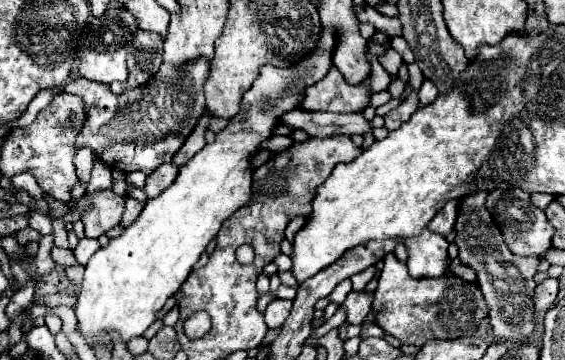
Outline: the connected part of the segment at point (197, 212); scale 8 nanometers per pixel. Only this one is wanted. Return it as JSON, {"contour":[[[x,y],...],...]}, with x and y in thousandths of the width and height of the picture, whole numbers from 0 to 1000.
{"contour":[[[572,72],[558,139],[522,183],[462,183],[458,217],[430,261],[423,317],[405,333],[381,394],[317,467],[310,506],[278,550],[260,556],[246,606],[211,661],[196,661],[186,689],[161,711],[133,856],[140,922],[150,939],[179,950],[182,928],[207,917],[228,950],[228,939],[250,933],[274,894],[274,872],[331,778],[342,733],[384,656],[395,611],[444,556],[444,439],[483,378],[497,322],[508,306],[533,300],[536,250],[575,217],[589,183],[586,139],[593,139],[593,106]]]}

